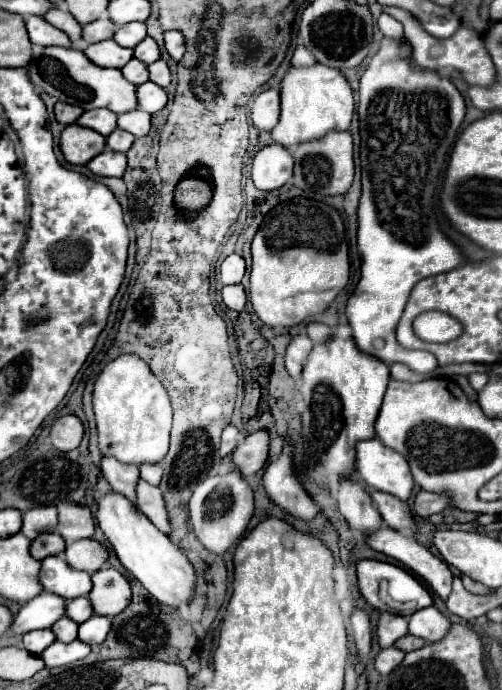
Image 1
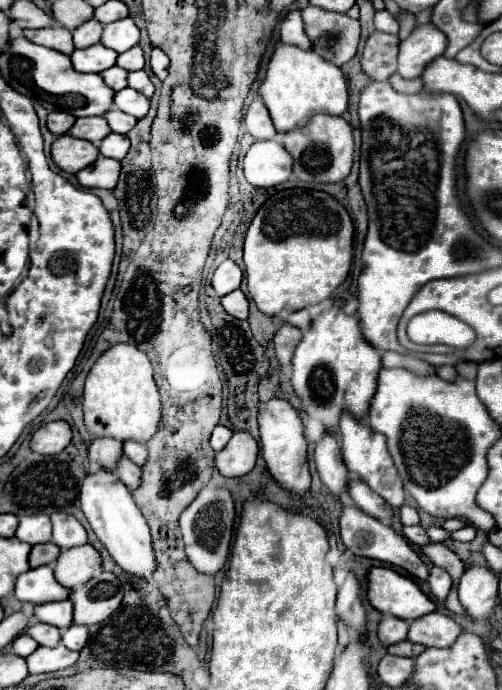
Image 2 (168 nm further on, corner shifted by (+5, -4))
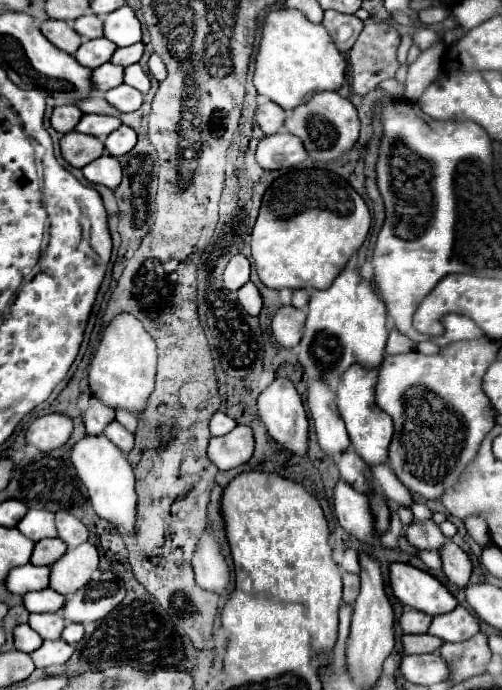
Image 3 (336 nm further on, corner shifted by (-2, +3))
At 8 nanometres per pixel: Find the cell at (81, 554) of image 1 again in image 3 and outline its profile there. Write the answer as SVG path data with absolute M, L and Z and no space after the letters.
M88 541L68 549L64 557L52 565L50 589L58 591L60 595L76 593L90 581L94 569L98 567L98 559L98 549Z

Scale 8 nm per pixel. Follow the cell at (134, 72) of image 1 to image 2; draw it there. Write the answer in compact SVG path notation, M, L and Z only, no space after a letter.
M111 66L109 70L101 72L101 78L113 90L123 90L127 86L127 70L123 70L119 66Z

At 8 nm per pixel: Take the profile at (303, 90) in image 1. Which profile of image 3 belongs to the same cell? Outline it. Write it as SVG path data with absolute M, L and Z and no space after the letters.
M278 9L266 15L254 71L254 87L260 95L266 95L284 111L292 111L312 93L338 91L344 83L346 59L332 45L332 39L322 25L312 25L294 9Z

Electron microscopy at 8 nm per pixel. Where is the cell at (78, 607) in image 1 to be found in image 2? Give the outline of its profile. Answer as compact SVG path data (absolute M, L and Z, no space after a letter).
M71 600L37 604L33 616L37 618L37 622L45 622L45 624L51 624L51 626L65 630L73 622L73 604L71 604Z

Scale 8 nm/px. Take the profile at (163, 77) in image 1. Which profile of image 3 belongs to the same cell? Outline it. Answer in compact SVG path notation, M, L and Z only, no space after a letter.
M138 63L124 69L124 83L130 87L136 87L142 93L150 91L150 77L144 73L144 69Z

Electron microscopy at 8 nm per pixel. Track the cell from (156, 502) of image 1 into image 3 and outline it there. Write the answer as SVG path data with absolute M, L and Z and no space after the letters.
M114 421L112 425L108 425L108 431L104 431L104 435L124 453L128 455L134 449L134 435L128 433L118 421Z

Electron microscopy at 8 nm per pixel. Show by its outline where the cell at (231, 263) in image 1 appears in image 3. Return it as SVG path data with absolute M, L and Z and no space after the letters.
M234 255L224 269L224 287L228 291L238 291L244 283L250 281L250 263L244 255Z

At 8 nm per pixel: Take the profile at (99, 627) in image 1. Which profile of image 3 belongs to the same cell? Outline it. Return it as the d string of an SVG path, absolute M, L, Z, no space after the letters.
M68 623L64 633L62 633L62 639L68 641L70 645L76 645L82 637L84 637L84 625L82 623Z

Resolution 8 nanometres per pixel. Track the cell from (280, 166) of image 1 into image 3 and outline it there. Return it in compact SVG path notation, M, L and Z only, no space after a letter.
M278 133L278 135L264 137L256 149L256 161L266 171L296 167L306 157L308 155L304 153L300 139L292 137L290 133Z

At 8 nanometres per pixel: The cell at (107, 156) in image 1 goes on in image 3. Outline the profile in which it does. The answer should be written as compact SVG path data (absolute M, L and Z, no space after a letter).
M112 155L98 157L90 165L86 165L82 169L82 173L90 183L100 183L100 185L106 185L110 189L116 189L116 185L120 185L120 181L122 181L120 161Z

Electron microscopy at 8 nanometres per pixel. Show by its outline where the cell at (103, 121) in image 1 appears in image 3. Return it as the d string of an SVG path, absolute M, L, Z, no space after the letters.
M84 113L80 123L76 125L76 131L86 133L86 135L94 135L104 139L106 135L110 135L114 129L118 129L122 125L122 121L118 117L110 117L110 115L96 115L96 113Z

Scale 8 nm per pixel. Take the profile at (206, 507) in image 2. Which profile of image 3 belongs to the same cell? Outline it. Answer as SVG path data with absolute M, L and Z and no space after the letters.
M208 523L192 557L196 583L202 589L222 593L230 581L230 567L222 555L220 541L214 537L214 529Z

